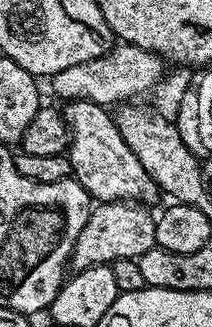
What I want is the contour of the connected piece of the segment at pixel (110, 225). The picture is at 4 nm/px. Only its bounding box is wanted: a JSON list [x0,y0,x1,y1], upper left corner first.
[69,202,156,271]

